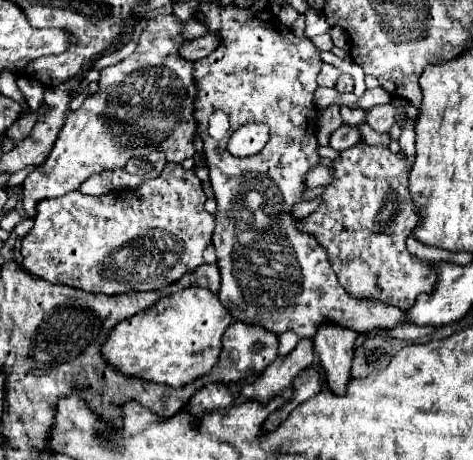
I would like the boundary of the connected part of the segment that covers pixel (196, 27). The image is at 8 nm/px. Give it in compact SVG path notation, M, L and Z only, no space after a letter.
M192 19L190 23L184 23L182 37L184 37L184 39L194 39L194 37L198 37L198 35L204 35L204 33L208 32L208 29L206 29L202 23L198 23L196 19Z

